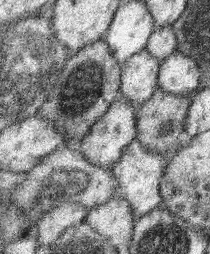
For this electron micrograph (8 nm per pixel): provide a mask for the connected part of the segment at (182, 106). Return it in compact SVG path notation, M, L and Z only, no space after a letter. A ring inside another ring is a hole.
M159 87L148 101L144 101L137 109L136 129L138 129L138 135L136 135L136 140L151 152L167 156L174 155L183 145L181 139L185 132L190 106L188 94L176 95Z

